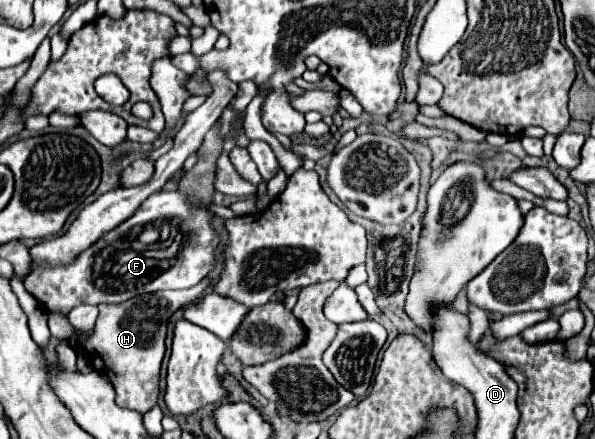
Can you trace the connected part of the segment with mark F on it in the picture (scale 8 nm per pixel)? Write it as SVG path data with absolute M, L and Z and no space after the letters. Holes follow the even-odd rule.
M155 192L153 196L149 196L139 208L137 212L127 218L125 222L121 222L117 228L113 228L111 232L107 232L105 236L101 236L93 246L89 246L85 252L81 252L71 264L67 266L53 266L53 268L35 268L31 270L31 274L23 280L27 292L31 292L47 310L57 310L67 314L71 308L79 306L79 304L119 304L125 302L133 296L145 294L145 292L157 292L157 290L183 290L183 288L191 288L197 282L201 282L201 278L205 278L205 274L211 270L213 266L213 256L219 244L219 236L217 232L209 226L209 210L207 208L199 208L199 206L191 206L185 202L185 198L179 192ZM153 228L157 232L155 240L143 238L145 230Z

